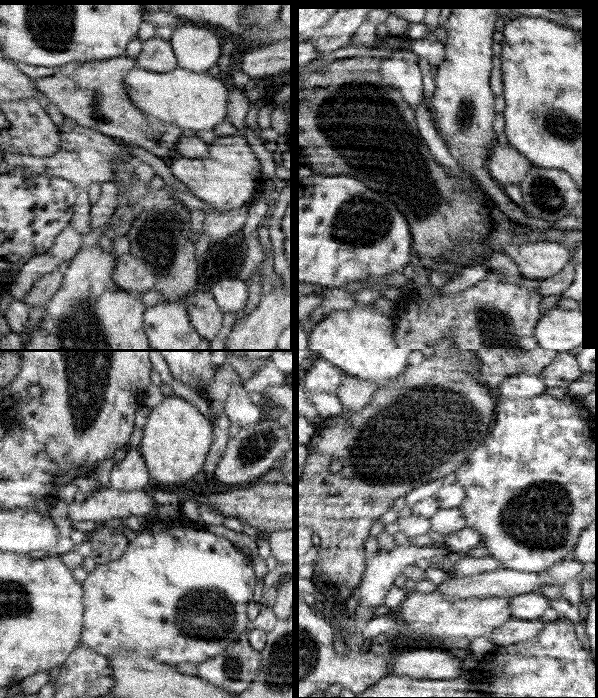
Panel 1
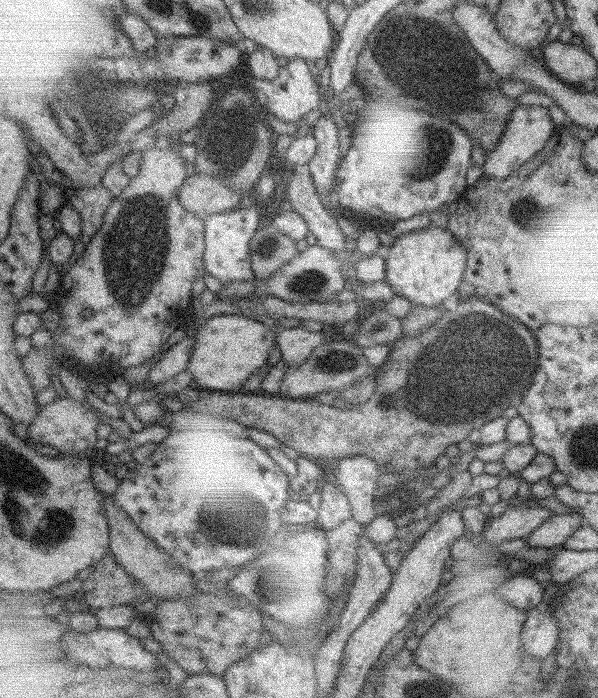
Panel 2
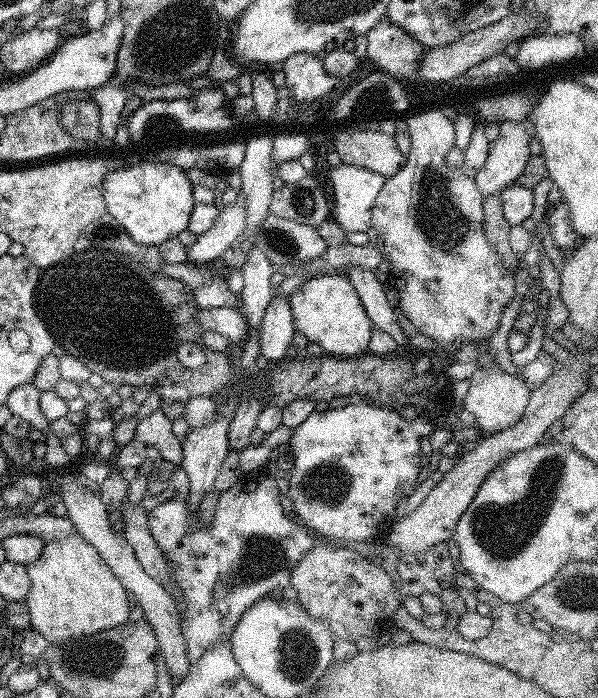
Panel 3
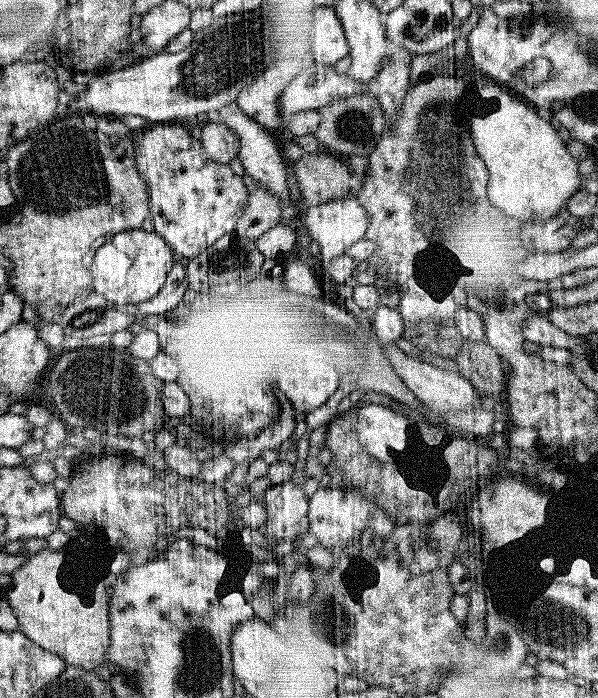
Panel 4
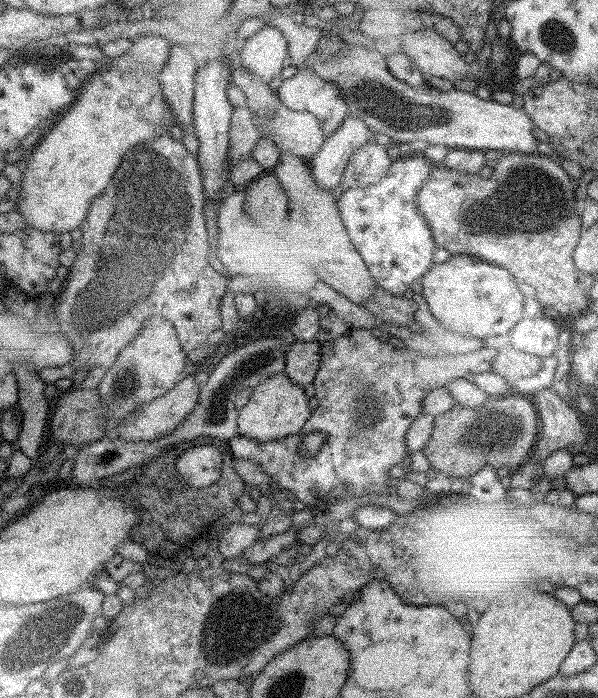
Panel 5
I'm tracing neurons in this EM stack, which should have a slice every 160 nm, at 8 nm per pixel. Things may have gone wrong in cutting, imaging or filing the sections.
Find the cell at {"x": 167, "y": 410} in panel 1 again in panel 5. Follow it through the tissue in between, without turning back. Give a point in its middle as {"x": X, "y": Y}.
{"x": 277, "y": 409}

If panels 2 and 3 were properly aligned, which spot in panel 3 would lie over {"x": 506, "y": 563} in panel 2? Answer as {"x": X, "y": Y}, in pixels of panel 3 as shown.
{"x": 56, "y": 516}

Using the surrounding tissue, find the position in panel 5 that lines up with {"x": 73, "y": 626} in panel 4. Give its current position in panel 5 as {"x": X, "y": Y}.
{"x": 500, "y": 676}

